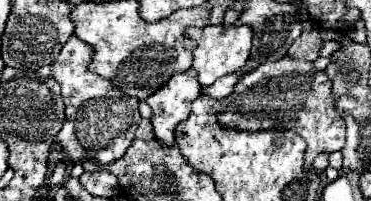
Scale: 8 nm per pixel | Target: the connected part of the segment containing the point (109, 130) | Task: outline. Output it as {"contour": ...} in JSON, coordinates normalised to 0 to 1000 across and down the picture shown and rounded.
{"contour":[[[191,179],[164,239],[164,289],[137,318],[143,398],[164,418],[164,478],[175,507],[175,617],[154,667],[164,766],[181,816],[218,796],[251,796],[267,826],[288,826],[326,786],[353,726],[369,617],[380,597],[369,547],[369,488],[342,488],[326,448],[310,448],[299,408],[267,388],[235,348],[245,299],[245,239],[213,189]]]}

